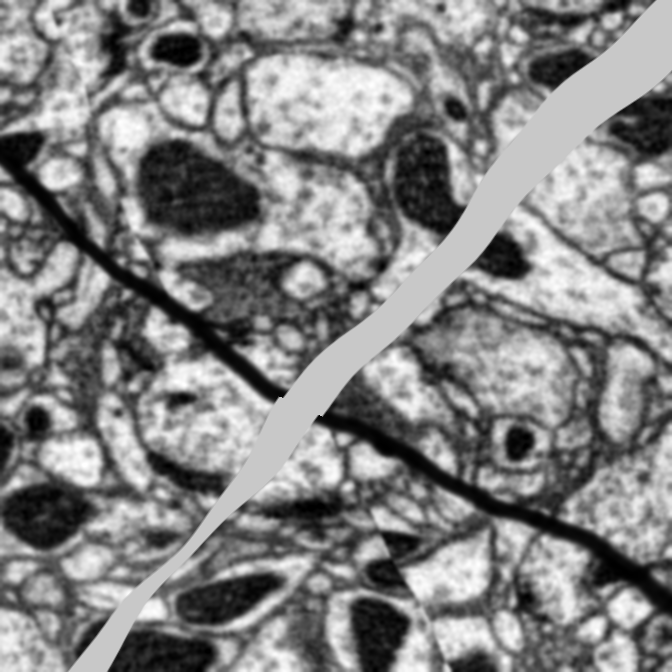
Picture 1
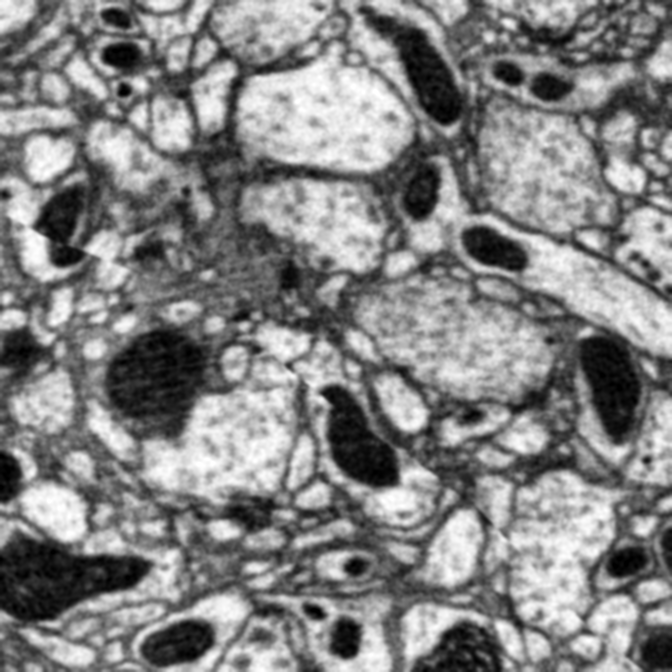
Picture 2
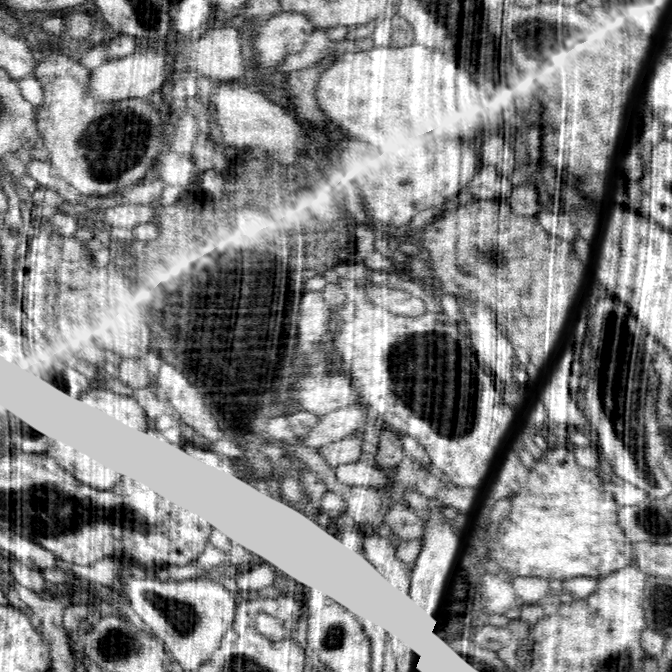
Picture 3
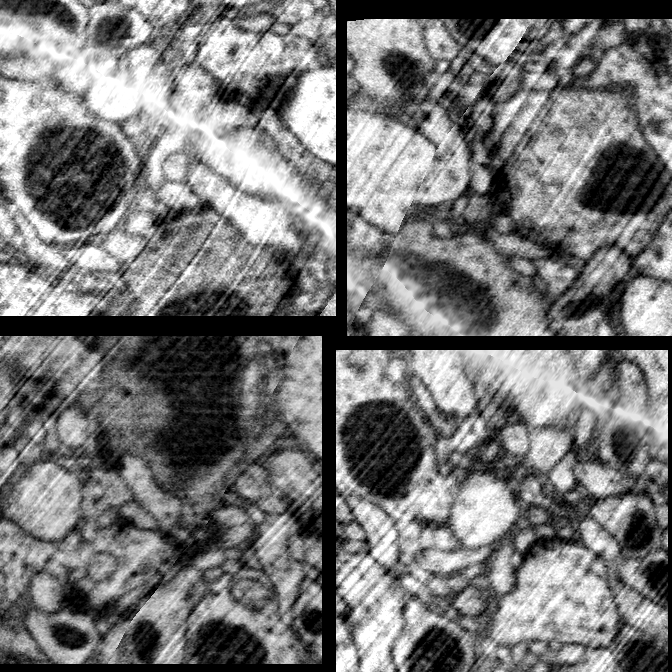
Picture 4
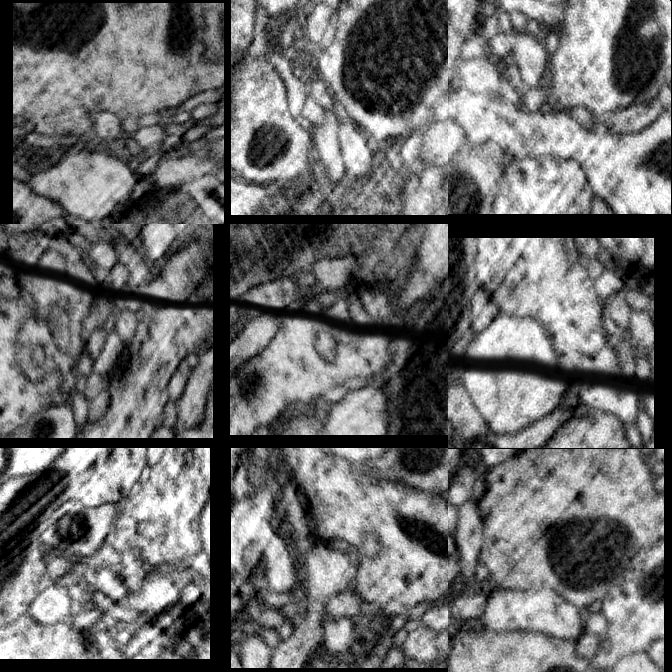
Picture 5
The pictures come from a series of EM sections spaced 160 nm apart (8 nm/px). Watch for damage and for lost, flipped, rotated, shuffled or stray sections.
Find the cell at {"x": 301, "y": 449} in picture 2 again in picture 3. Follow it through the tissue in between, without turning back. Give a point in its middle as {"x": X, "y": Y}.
{"x": 338, "y": 425}

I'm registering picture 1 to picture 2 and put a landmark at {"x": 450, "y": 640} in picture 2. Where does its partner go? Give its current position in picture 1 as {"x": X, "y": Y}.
{"x": 458, "y": 637}

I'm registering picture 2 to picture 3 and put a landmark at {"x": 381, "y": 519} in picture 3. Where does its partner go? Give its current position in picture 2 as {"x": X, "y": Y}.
{"x": 339, "y": 575}

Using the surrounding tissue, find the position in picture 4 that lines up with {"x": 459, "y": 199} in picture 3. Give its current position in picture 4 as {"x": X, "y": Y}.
{"x": 421, "y": 250}

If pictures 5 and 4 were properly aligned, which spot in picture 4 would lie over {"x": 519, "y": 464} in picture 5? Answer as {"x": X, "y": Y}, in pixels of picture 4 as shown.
{"x": 522, "y": 199}

